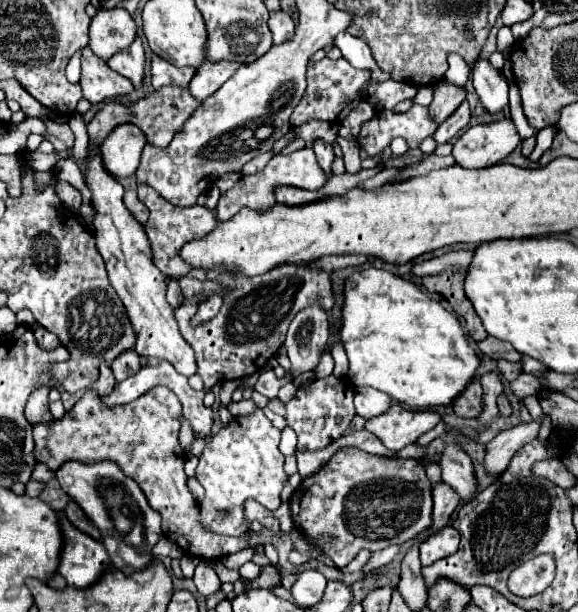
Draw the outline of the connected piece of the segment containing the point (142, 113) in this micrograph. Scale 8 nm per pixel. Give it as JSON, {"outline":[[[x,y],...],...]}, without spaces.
{"outline":[[[162,86],[154,94],[138,98],[134,104],[124,104],[120,100],[108,100],[102,106],[102,110],[98,110],[98,114],[88,124],[90,146],[102,144],[102,140],[108,136],[108,130],[112,130],[112,126],[118,126],[118,124],[124,124],[124,122],[132,122],[132,124],[140,126],[150,144],[168,146],[168,140],[172,140],[172,134],[176,134],[176,130],[180,130],[180,126],[196,110],[196,106],[200,106],[200,102],[190,94],[188,86],[186,88],[182,88],[182,86]]]}

